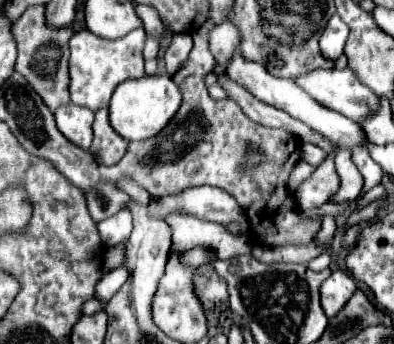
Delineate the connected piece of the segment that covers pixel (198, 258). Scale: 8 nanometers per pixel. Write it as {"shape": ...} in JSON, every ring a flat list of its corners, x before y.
{"shape":[[196,246,192,250,186,250,182,252,182,264,197,268,205,263,211,263,211,257,213,256,211,250,206,249,204,246]]}

